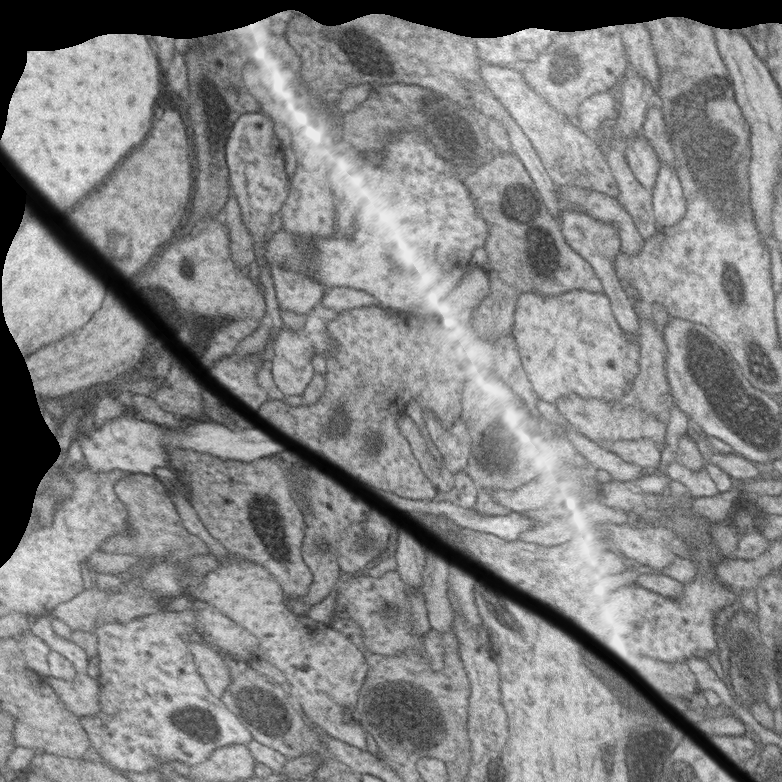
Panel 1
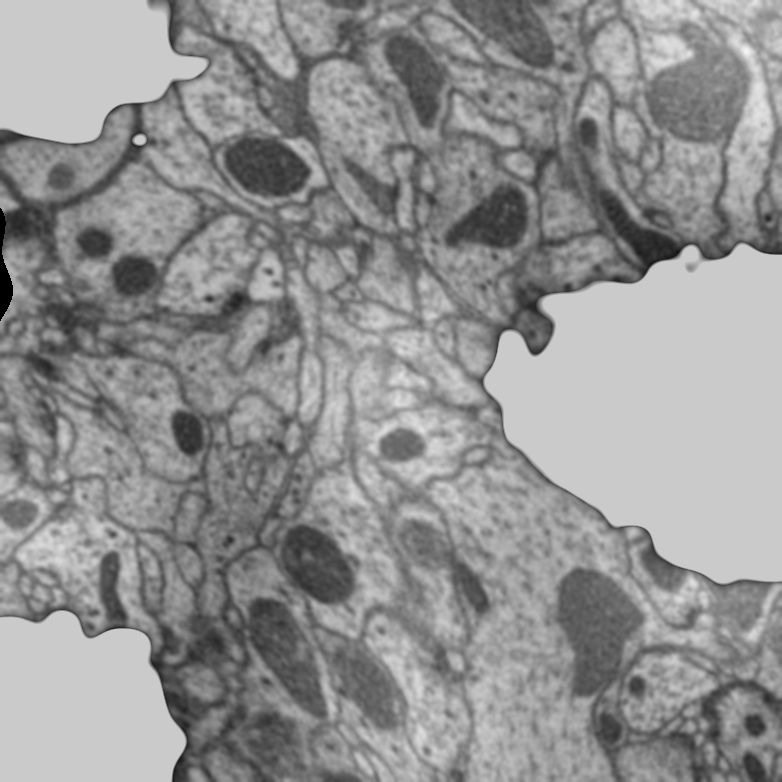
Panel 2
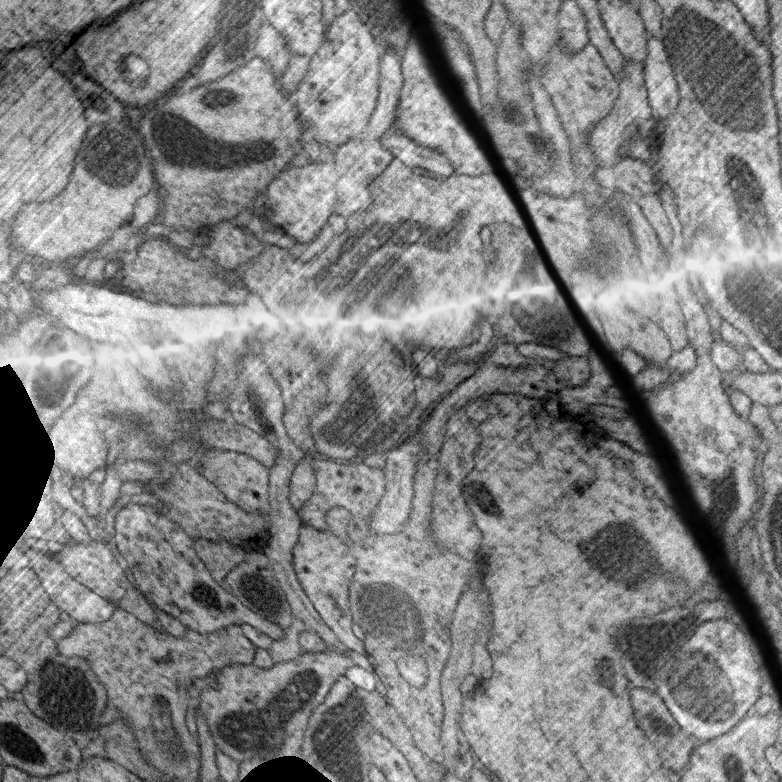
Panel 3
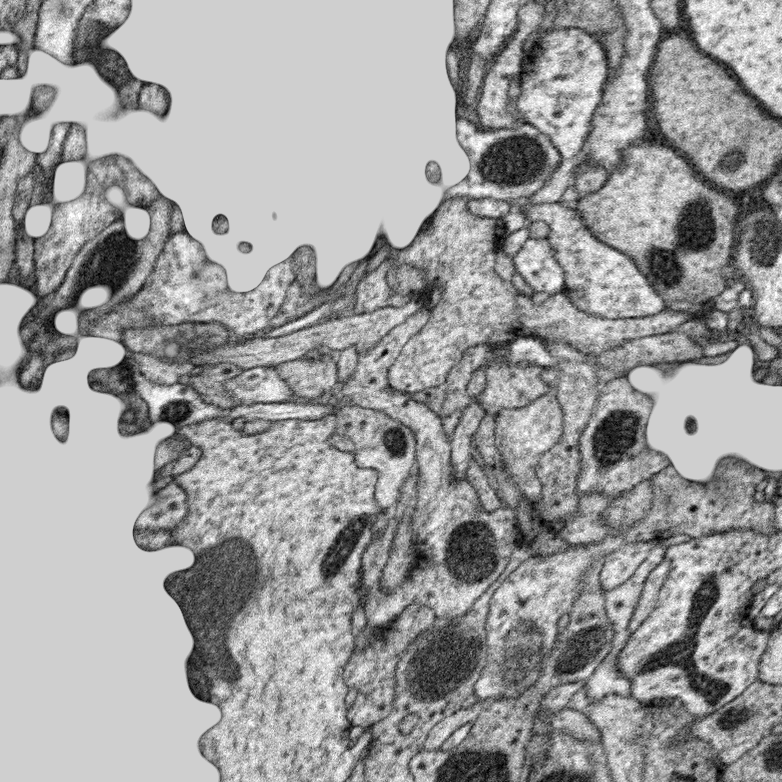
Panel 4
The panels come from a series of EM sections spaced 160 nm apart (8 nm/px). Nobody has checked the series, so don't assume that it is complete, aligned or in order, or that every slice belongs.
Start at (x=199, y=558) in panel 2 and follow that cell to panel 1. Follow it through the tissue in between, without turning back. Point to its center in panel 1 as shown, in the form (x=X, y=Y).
(x=231, y=635)

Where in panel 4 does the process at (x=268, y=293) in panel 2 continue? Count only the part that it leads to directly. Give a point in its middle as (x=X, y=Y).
(x=532, y=264)

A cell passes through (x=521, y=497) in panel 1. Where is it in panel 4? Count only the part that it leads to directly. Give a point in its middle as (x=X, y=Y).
(x=259, y=386)

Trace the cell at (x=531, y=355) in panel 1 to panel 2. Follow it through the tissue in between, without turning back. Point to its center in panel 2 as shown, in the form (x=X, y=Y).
(x=580, y=270)

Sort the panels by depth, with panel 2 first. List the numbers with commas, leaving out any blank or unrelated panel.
2, 4, 1, 3

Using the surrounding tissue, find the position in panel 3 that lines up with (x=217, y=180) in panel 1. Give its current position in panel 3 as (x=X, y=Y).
(x=255, y=28)

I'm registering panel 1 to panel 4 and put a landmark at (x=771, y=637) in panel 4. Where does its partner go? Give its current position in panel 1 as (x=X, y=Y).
(x=78, y=710)

